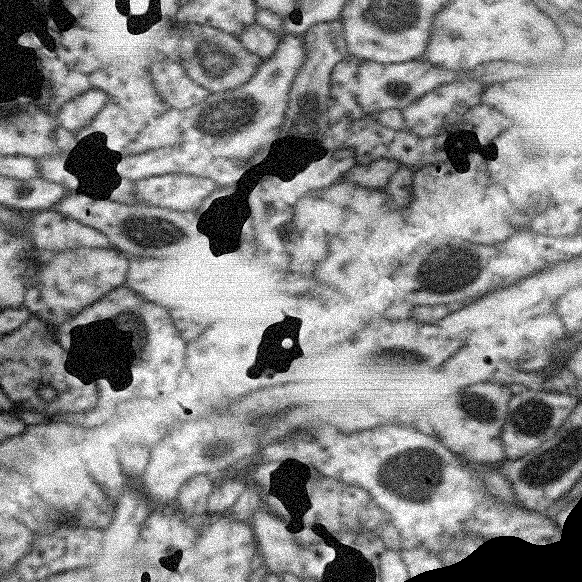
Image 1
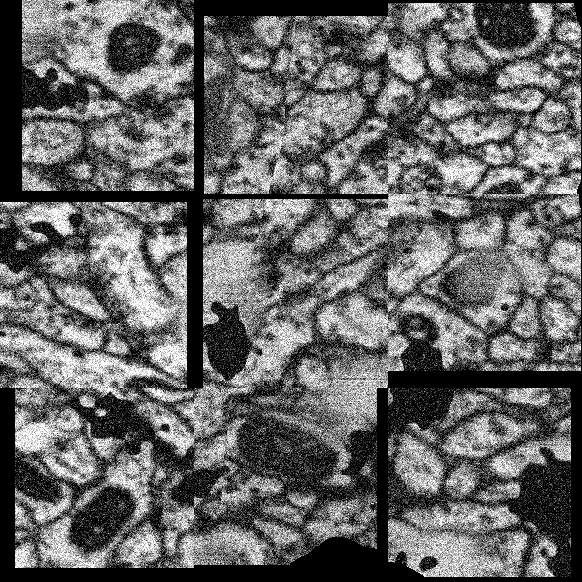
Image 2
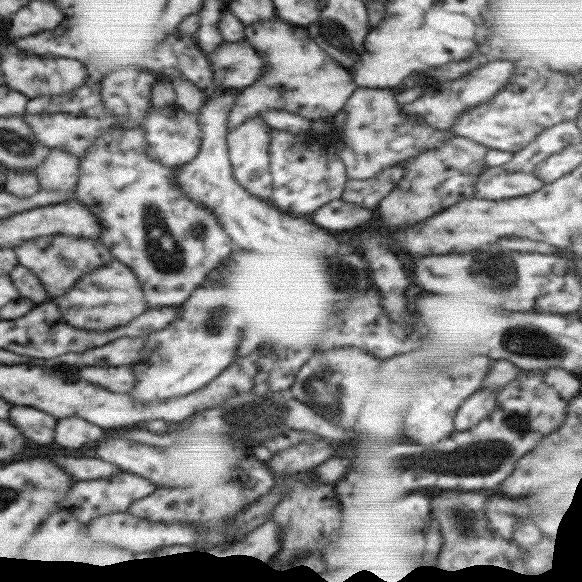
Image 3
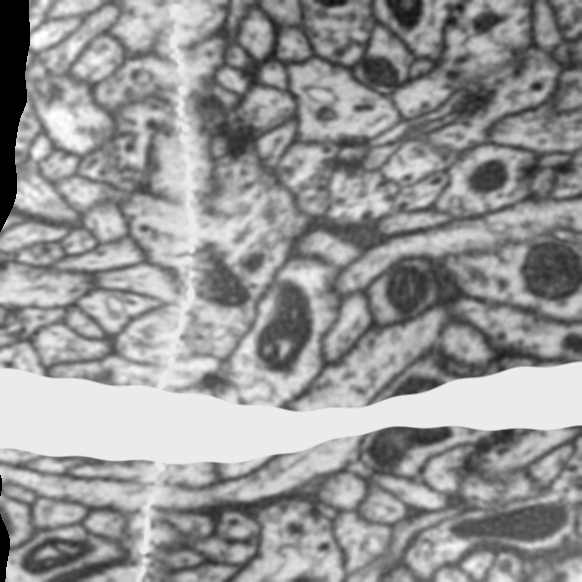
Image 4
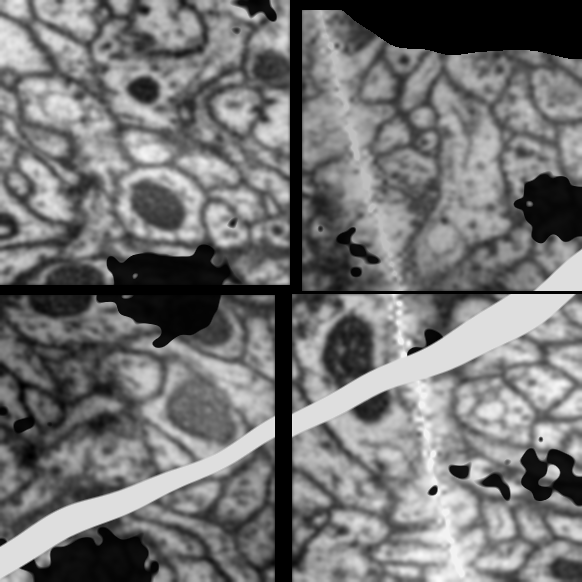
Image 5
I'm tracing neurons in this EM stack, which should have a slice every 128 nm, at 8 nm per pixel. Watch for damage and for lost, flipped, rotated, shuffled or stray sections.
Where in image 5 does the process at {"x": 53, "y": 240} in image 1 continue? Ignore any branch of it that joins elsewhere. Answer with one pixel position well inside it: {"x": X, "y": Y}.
{"x": 554, "y": 249}

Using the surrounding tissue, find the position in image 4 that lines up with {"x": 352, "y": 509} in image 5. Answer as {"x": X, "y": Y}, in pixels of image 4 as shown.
{"x": 290, "y": 490}

